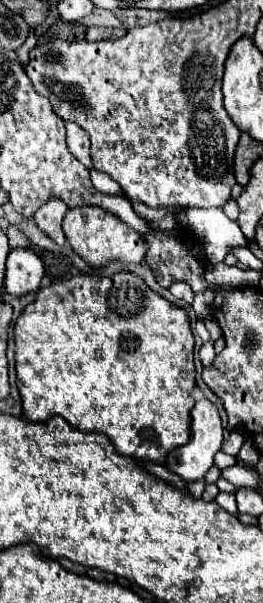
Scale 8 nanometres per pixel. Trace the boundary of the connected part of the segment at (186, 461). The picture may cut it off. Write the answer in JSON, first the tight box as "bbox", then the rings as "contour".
{"bbox":[166,398,224,482],"contour":[[[206,398],[198,400],[196,406],[194,406],[194,410],[192,410],[192,438],[190,438],[190,442],[186,446],[174,450],[168,456],[166,466],[172,472],[176,472],[180,478],[184,478],[186,482],[202,480],[204,474],[206,474],[206,470],[214,464],[214,454],[222,448],[222,438],[224,438],[222,432],[224,430],[222,430],[222,420],[220,420],[218,408],[210,400],[206,400]]]}

